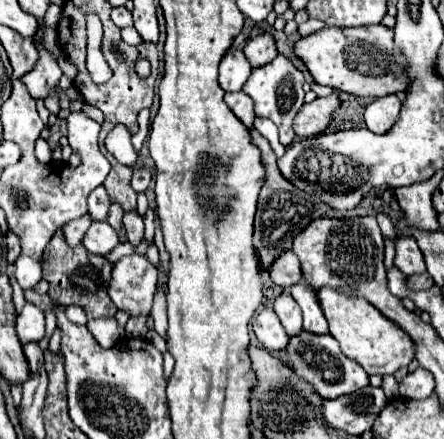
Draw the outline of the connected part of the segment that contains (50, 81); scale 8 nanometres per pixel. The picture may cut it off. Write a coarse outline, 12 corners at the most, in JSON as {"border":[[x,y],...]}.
{"border":[[42,26],[34,36],[38,62],[22,76],[32,98],[46,98],[62,70],[42,46]]}

